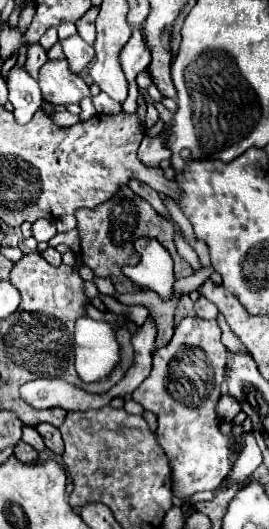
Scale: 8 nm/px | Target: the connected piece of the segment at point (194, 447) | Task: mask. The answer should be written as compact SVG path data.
M196 316L184 318L176 326L172 340L154 352L150 376L132 392L132 400L158 418L156 436L170 460L174 494L178 498L204 490L218 490L232 470L230 458L244 448L242 440L232 440L220 432L216 414L226 362L228 350L220 342L218 322Z

